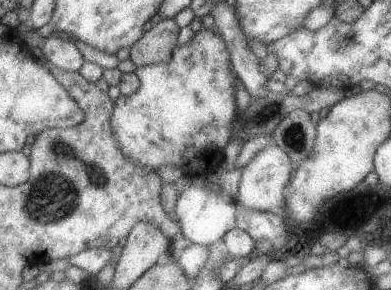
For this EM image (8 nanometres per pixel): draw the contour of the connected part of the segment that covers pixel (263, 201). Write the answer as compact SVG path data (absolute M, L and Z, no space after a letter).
M276 144L269 145L245 166L239 184L238 205L255 211L268 211L270 208L282 208L286 189L293 177L296 165L282 148Z

